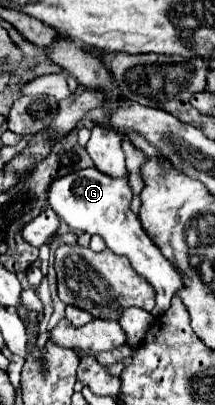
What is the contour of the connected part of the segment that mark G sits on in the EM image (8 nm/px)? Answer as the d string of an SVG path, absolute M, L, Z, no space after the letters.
M93 167L89 169L81 169L77 173L67 173L65 177L59 177L57 181L53 181L53 185L49 185L49 207L59 215L61 221L65 221L69 225L71 231L75 233L97 233L105 239L107 247L117 253L117 255L125 255L131 261L131 267L145 277L155 293L157 293L157 305L151 311L153 317L161 317L169 305L171 305L171 297L183 287L181 275L177 273L177 269L173 269L173 265L161 255L159 247L153 245L153 241L147 237L147 233L141 229L141 223L137 219L137 215L129 209L131 205L131 189L127 183L127 177L121 179L113 179Z

